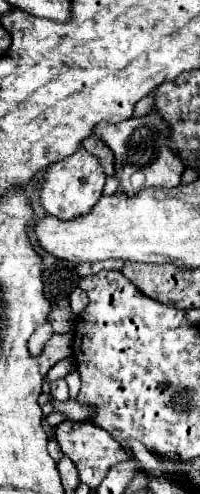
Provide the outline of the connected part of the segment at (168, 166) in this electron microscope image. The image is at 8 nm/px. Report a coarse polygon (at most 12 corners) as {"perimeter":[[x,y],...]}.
{"perimeter":[[152,110],[94,134],[126,194],[180,184],[170,128]]}

